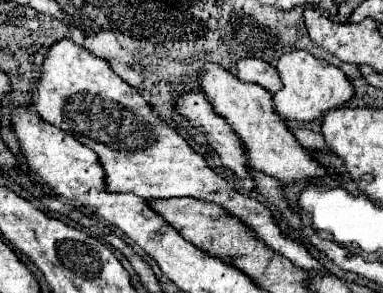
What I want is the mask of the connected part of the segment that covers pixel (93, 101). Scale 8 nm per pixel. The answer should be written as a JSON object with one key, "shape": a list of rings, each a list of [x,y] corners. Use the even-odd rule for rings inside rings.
{"shape":[[[63,38],[59,42],[53,44],[53,48],[49,48],[49,52],[45,54],[45,60],[39,68],[39,78],[31,84],[31,108],[49,124],[65,130],[67,134],[75,136],[77,140],[81,140],[81,144],[89,146],[101,162],[101,168],[105,172],[105,188],[109,192],[133,192],[141,198],[173,198],[173,196],[189,196],[189,198],[197,198],[203,202],[215,202],[219,206],[223,206],[223,210],[227,210],[231,216],[239,218],[255,236],[257,240],[261,240],[263,244],[267,244],[271,250],[283,254],[285,258],[289,258],[297,268],[303,270],[323,270],[323,266],[311,258],[311,254],[305,250],[305,246],[297,240],[287,240],[279,226],[275,224],[271,210],[249,198],[243,196],[239,192],[235,192],[233,188],[229,188],[229,184],[217,176],[207,162],[171,128],[167,126],[159,116],[153,114],[153,110],[149,108],[149,104],[143,100],[143,96],[131,88],[127,82],[123,82],[109,66],[107,62],[103,62],[101,58],[93,56],[91,52],[87,52],[85,48],[77,46],[75,42],[71,42],[69,38]]]}

